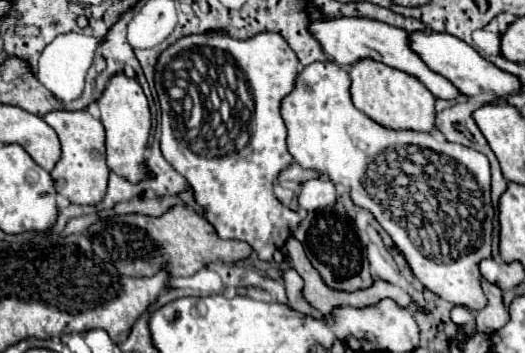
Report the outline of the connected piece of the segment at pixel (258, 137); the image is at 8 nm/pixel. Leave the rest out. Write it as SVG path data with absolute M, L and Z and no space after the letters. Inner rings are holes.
M266 32L266 34L256 34L254 38L248 38L248 40L236 40L236 38L230 38L230 34L190 34L186 38L180 38L178 42L170 44L158 58L156 62L156 74L154 74L154 82L156 82L156 92L158 92L158 100L160 100L160 106L162 106L162 138L160 138L160 148L162 148L162 154L164 158L170 162L170 166L174 166L174 170L178 170L178 174L182 174L186 178L186 182L190 184L190 188L194 190L194 202L202 208L202 216L214 226L216 234L220 238L236 238L236 240L244 240L248 242L254 252L258 254L260 260L264 262L274 262L272 254L282 248L286 244L286 240L294 234L298 222L300 222L300 216L298 212L290 210L288 206L284 206L272 192L272 182L274 178L280 174L280 170L284 170L290 162L292 162L292 156L290 152L286 150L286 126L284 126L284 120L280 118L280 100L294 88L294 78L298 74L298 58L296 54L290 50L290 46L286 44L286 40L280 36L280 34L274 34L274 32ZM240 94L242 94L242 122L240 122L240 116L238 112L232 114L232 104L234 104L234 98L236 98L236 104L240 104ZM184 98L194 98L198 102L202 102L202 108L206 106L208 108L208 120L202 122L202 128L198 130L198 136L194 130L188 130L186 128L186 118L184 118L184 108L182 108L182 102Z

